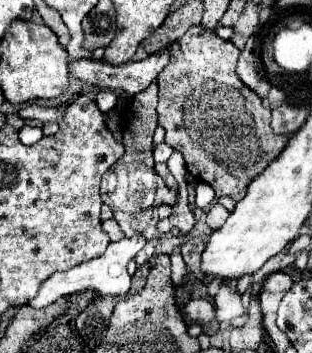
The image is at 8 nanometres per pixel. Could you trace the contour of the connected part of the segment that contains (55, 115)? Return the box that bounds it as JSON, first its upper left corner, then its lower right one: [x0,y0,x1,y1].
[17,104,65,124]

